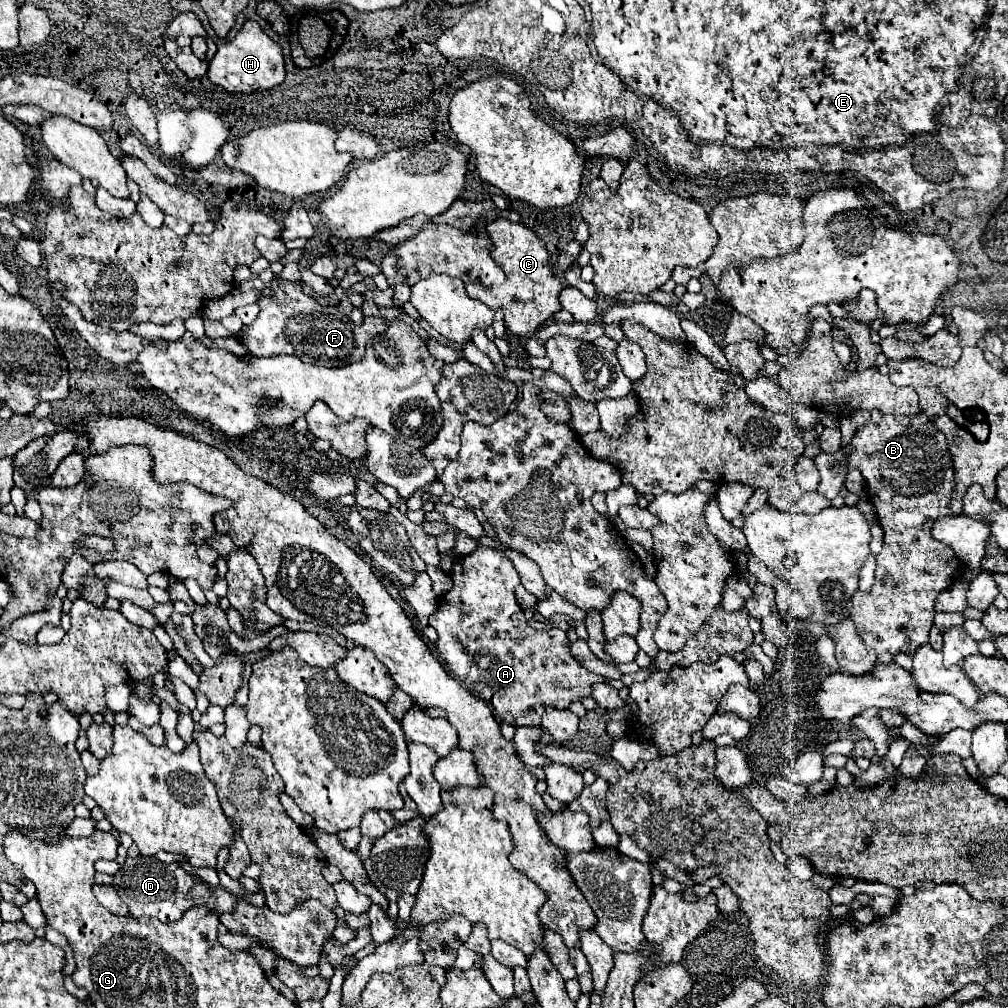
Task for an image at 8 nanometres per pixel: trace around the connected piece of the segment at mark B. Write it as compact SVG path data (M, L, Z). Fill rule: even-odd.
M924 413L916 415L882 415L880 423L864 423L856 429L852 441L846 447L840 447L836 453L820 453L816 459L816 467L820 471L820 485L818 493L826 499L834 499L838 491L842 489L842 481L846 473L856 467L860 469L862 477L866 479L866 495L872 501L878 521L884 529L884 545L880 555L876 557L876 581L868 593L854 593L852 597L852 613L850 619L856 625L858 635L862 641L872 647L878 655L880 663L892 663L892 657L896 653L908 653L920 647L922 643L928 643L928 633L934 623L934 603L938 595L950 587L954 581L962 579L966 567L958 561L954 549L938 539L934 539L932 521L936 515L952 515L950 501L954 493L954 465L948 451L946 437L938 431L938 427L926 417ZM842 459L846 459L844 467L838 465Z

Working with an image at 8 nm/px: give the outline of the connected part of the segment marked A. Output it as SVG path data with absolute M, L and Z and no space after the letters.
M480 545L474 553L456 559L450 575L454 585L446 595L442 595L438 611L430 615L430 625L438 633L436 649L446 667L450 667L450 675L454 675L474 697L486 701L498 719L514 727L540 725L546 705L568 707L572 701L582 702L591 696L594 683L607 680L606 677L588 673L574 661L568 649L568 637L562 629L552 627L552 631L538 631L530 627L514 595L514 589L520 585L518 573L500 551Z

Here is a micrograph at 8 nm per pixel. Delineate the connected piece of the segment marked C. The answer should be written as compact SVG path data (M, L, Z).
M496 219L496 221L488 223L486 231L494 243L492 255L502 265L502 269L506 273L506 281L502 285L494 285L494 287L468 285L466 293L472 299L478 299L492 309L500 307L504 311L504 321L506 321L506 327L510 333L530 335L546 319L550 319L554 313L558 313L562 309L562 305L558 301L562 283L550 267L550 253L538 235L534 235L530 229L510 223L506 219Z

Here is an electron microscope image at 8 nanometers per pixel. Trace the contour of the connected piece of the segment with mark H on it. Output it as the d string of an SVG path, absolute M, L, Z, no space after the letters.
M246 21L234 41L218 45L216 57L210 61L208 77L214 85L224 87L230 93L252 93L258 89L272 89L286 79L282 47L274 43L256 21Z

